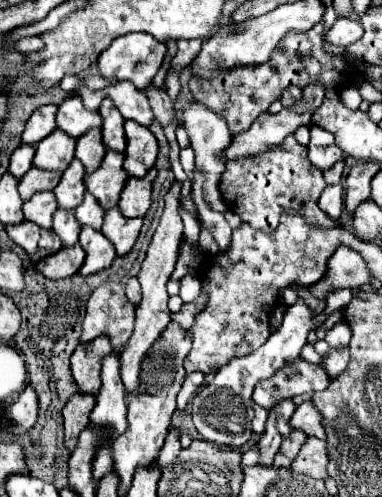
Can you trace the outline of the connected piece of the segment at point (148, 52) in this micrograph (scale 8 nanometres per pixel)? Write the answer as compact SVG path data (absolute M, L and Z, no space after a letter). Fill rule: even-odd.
M131 32L131 34L125 34L125 36L119 36L111 42L109 48L105 48L99 58L97 58L97 68L99 68L99 74L107 80L111 78L117 78L117 80L131 80L135 84L135 88L139 90L145 90L153 76L157 74L159 66L161 66L161 60L165 56L165 44L159 44L151 34L145 34L145 32Z

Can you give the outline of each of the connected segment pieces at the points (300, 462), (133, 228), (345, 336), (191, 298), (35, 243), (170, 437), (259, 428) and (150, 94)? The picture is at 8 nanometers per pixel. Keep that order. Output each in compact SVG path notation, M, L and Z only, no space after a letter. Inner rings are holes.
M309 436L307 442L303 444L297 460L291 464L291 470L303 472L311 478L327 478L327 442L319 440L315 436Z
M111 208L105 212L101 232L115 246L117 256L123 256L133 248L139 230L141 230L141 218L125 218L119 212L119 208Z
M345 320L337 322L333 328L327 330L327 336L325 336L325 342L331 346L331 348L341 348L345 344L349 344L349 338L351 338L351 328Z
M195 272L185 274L181 278L181 292L179 292L183 302L195 302L199 294L201 294L201 282L199 282L197 274Z
M19 222L19 224L7 226L5 232L9 234L9 238L17 246L21 246L27 252L27 256L31 258L31 264L37 264L39 260L43 260L45 256L49 256L49 254L53 254L53 252L57 252L61 248L61 240L53 232L49 232L51 238L53 238L51 250L49 248L39 248L39 238L45 236L47 230L39 228L37 224L31 224L31 222Z
M171 430L171 432L167 434L167 440L165 440L165 444L163 444L161 452L159 452L157 466L163 470L165 466L173 464L173 462L177 460L179 452L181 452L181 444L179 444L179 432L177 432L177 430Z
M253 404L253 408L255 408L253 432L255 432L255 434L263 434L263 430L265 430L265 420L267 420L267 410L265 410L265 408L259 408L257 404Z
M149 86L147 90L147 98L149 98L149 104L151 104L151 110L155 114L155 118L159 120L159 124L165 128L169 126L169 122L177 120L177 112L173 108L173 100L169 98L169 94L163 90L163 88L153 88Z

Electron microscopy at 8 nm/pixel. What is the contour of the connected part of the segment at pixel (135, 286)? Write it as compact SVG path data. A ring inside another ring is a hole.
M135 276L127 280L127 286L125 286L125 294L127 294L127 298L129 298L133 304L139 304L141 288L139 288L139 280L137 280Z

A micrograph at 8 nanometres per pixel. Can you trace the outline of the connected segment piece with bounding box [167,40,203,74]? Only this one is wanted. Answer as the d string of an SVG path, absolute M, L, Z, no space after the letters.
M179 40L177 42L177 54L171 60L171 68L167 74L179 74L195 58L195 52L199 52L201 42L203 40Z

